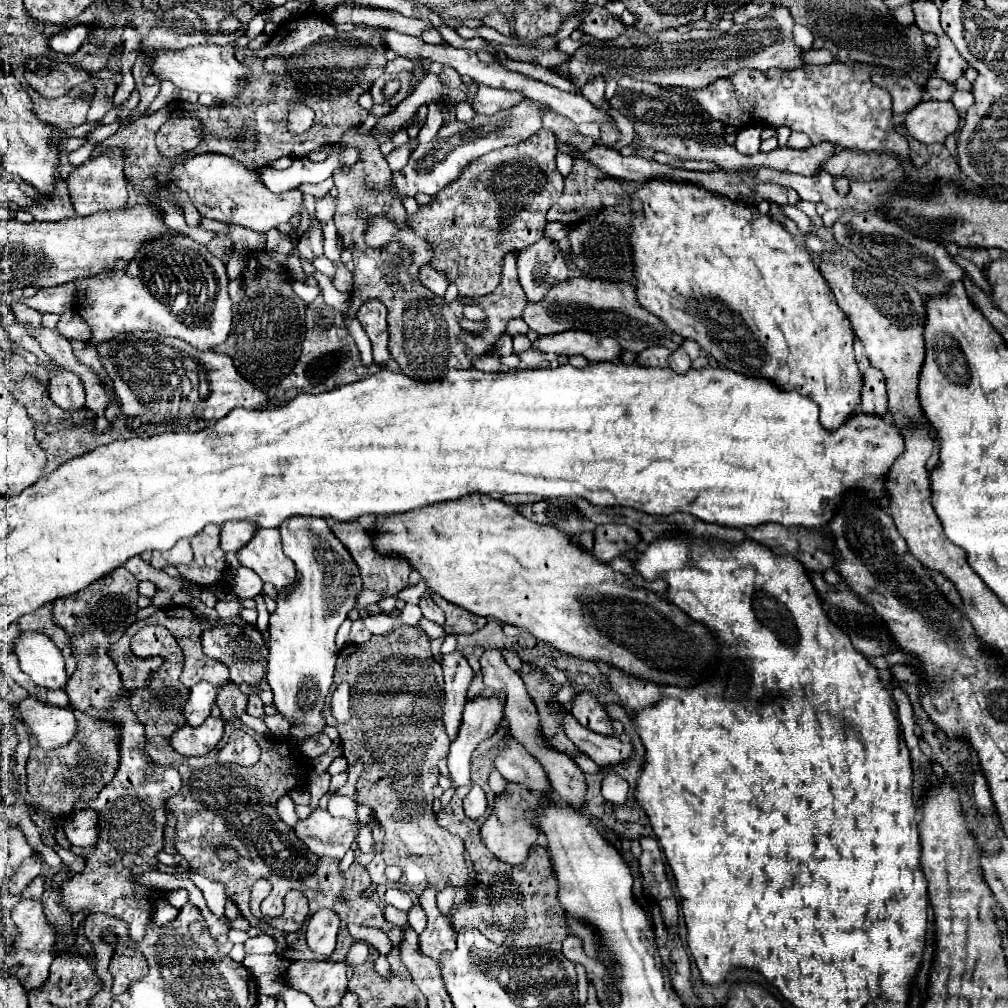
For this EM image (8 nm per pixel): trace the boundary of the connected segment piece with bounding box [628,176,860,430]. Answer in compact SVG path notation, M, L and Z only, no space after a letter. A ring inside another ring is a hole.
M652 176L640 188L636 188L630 194L630 198L634 198L632 202L634 218L628 238L632 246L632 262L634 262L634 276L636 276L636 298L648 312L656 314L674 334L696 340L706 354L718 360L718 364L746 376L770 378L782 390L796 390L816 400L816 404L820 406L820 422L824 428L836 430L836 426L840 426L850 414L854 414L854 410L860 404L860 370L852 352L854 332L848 316L844 316L842 308L836 304L832 290L828 288L828 282L820 276L818 268L814 266L812 254L808 252L806 246L798 246L794 238L788 234L788 230L778 220L774 220L772 214L760 214L756 204L746 204L742 198L730 200L728 196L708 192L706 188L694 182L680 182L668 176Z

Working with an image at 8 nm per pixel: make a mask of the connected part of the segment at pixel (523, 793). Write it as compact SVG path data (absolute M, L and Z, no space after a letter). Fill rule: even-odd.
M508 784L506 792L502 796L496 796L494 808L480 828L482 842L496 858L500 858L512 866L518 866L528 858L528 848L532 848L532 844L538 842L540 832L534 828L532 820L526 818L526 806L532 806L536 802L538 802L536 794L528 792L528 788L524 788L520 784Z

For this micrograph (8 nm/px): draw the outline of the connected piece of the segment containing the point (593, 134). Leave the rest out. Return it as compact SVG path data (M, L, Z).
M580 124L578 126L578 132L584 134L584 136L588 136L588 138L592 138L596 146L604 146L600 142L600 126L596 126L596 124Z

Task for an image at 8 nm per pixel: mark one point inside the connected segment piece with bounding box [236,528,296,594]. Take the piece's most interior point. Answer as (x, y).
(263, 554)

